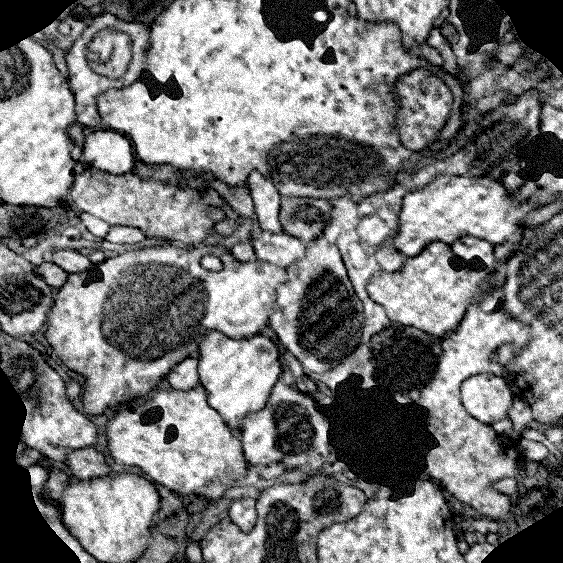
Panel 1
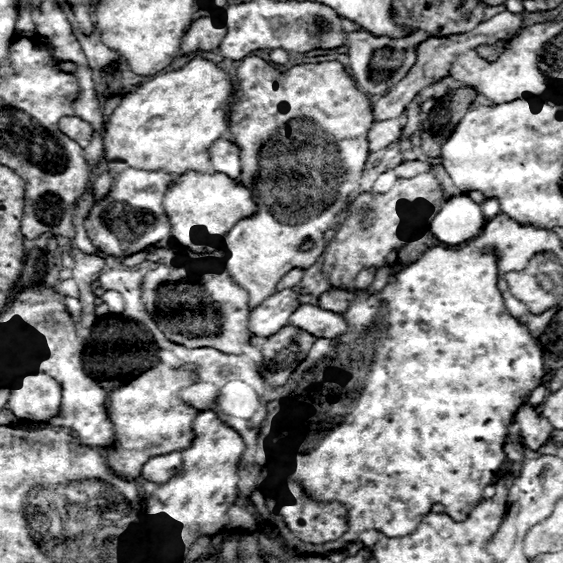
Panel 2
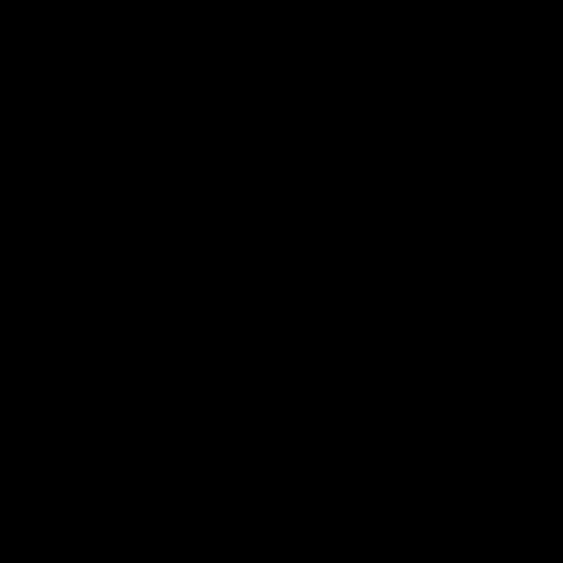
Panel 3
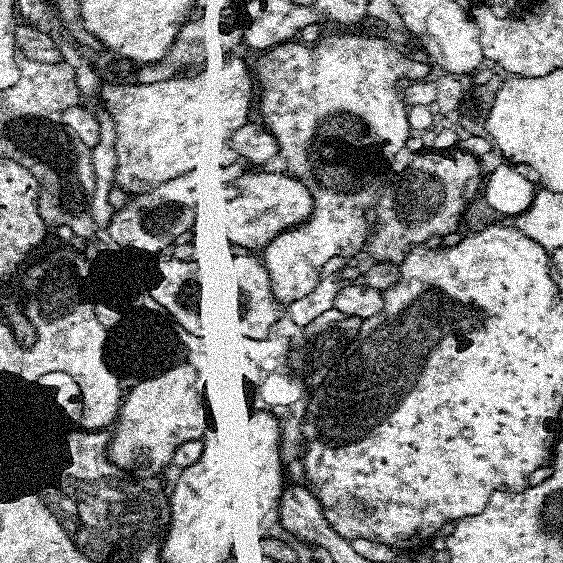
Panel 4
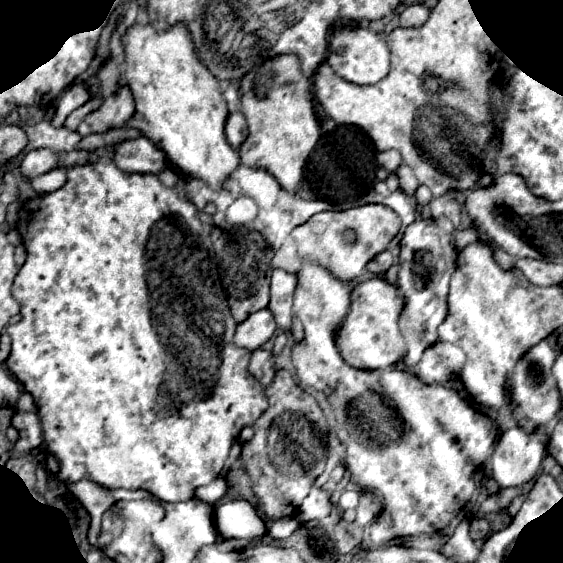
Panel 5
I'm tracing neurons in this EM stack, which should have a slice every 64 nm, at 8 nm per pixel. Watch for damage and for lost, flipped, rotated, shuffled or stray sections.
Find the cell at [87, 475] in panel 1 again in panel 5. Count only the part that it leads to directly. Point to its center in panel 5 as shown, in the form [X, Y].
[535, 399]

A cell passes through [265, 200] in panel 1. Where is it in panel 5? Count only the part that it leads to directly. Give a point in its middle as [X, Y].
[257, 328]

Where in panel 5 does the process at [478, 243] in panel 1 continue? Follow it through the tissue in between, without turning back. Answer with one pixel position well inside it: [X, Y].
[236, 129]

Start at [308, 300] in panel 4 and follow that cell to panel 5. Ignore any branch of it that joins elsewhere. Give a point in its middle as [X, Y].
[283, 284]

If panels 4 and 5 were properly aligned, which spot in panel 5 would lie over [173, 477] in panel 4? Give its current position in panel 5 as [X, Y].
[225, 99]

